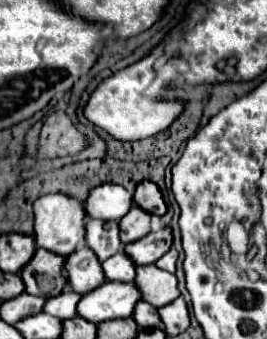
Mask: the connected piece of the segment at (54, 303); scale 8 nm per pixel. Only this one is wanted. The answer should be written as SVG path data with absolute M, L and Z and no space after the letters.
M66 290L62 292L62 296L54 296L50 300L46 300L46 308L44 312L50 314L50 316L58 316L60 320L66 320L66 318L74 318L78 316L76 314L76 304L82 296L72 292L72 290Z

